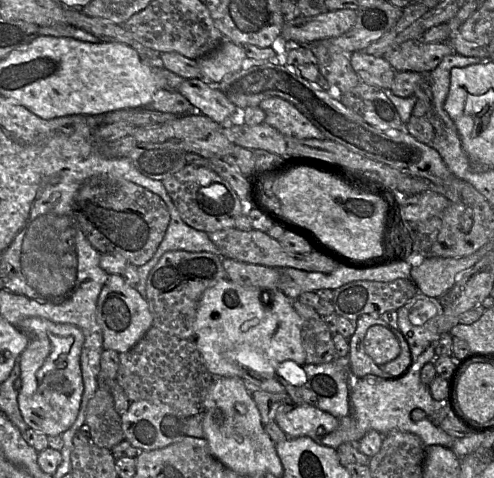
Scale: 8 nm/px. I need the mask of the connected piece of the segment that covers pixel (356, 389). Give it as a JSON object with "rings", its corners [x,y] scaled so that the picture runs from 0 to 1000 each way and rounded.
{"rings":[[[877,715],[842,755],[832,759],[826,780],[808,793],[771,793],[759,787],[723,791],[717,787],[711,808],[709,866],[686,877],[682,897],[650,916],[650,929],[678,941],[694,927],[719,929],[743,904],[759,900],[775,912],[794,902],[814,902],[844,910],[862,935],[891,931],[913,939],[919,916],[899,904],[877,883],[877,866],[885,843],[872,828],[864,808],[850,793],[856,766],[881,753]]]}

